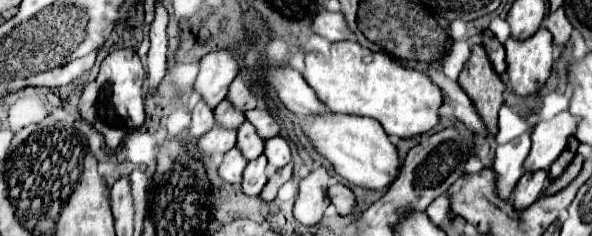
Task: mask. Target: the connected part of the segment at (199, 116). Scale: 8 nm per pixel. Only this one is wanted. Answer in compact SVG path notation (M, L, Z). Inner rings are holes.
M199 102L193 112L191 112L191 126L189 126L189 136L193 140L197 140L199 136L207 134L211 128L215 126L215 118L213 118L213 110L205 104Z

